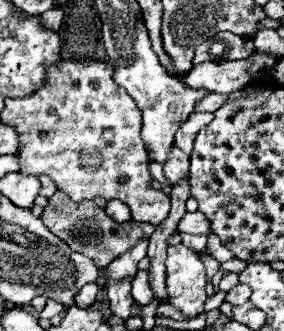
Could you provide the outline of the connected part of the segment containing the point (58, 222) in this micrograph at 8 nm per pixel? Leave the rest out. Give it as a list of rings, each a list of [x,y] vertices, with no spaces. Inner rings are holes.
[[[60,190],[54,196],[48,198],[48,206],[44,208],[40,220],[48,226],[48,230],[52,230],[52,234],[56,234],[72,250],[76,250],[76,252],[92,258],[96,262],[96,266],[100,266],[100,268],[104,268],[108,262],[112,262],[114,258],[118,258],[120,254],[124,254],[126,250],[130,250],[140,238],[150,236],[154,232],[154,228],[156,228],[152,224],[140,224],[140,222],[116,224],[92,200],[84,200],[84,202],[76,204],[76,202],[72,202]]]

